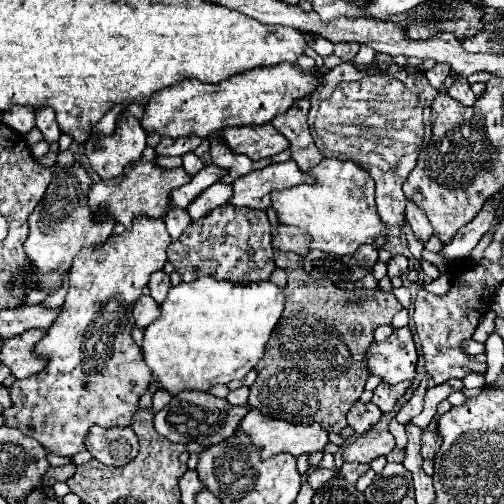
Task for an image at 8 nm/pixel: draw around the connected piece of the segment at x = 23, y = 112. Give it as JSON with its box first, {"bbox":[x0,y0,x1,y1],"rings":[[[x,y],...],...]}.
{"bbox":[1,106,35,132],"rings":[[[11,106],[11,110],[1,112],[1,122],[17,132],[29,132],[35,126],[35,110],[23,106]]]}

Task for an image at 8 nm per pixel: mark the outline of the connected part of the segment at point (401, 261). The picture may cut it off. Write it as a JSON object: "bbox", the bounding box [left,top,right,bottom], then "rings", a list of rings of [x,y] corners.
{"bbox":[387,254,409,278],"rings":[[[397,254],[387,262],[387,266],[389,266],[389,278],[391,276],[401,276],[401,274],[405,274],[409,270],[409,260],[407,260],[407,256]]]}

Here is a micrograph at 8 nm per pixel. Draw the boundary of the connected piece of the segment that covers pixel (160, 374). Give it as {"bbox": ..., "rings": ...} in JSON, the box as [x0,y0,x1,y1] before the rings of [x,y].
{"bbox":[141,278,283,394],"rings":[[[199,278],[189,284],[181,282],[179,286],[171,286],[167,298],[159,306],[159,318],[143,330],[141,352],[145,364],[153,372],[153,382],[157,384],[157,390],[165,390],[169,394],[179,394],[183,390],[207,392],[217,384],[227,384],[231,380],[247,376],[249,370],[263,356],[265,344],[281,318],[283,300],[283,290],[269,280],[239,286],[227,280],[219,282],[213,278]]]}

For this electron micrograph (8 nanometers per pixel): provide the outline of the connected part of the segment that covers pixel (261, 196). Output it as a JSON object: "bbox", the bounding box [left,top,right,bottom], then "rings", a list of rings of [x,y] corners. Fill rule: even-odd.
{"bbox":[227,160,313,210],"rings":[[[293,160],[283,164],[269,164],[263,170],[253,170],[239,180],[235,180],[233,196],[227,204],[231,206],[247,206],[255,210],[267,210],[271,206],[269,194],[273,190],[285,190],[297,186],[301,182],[313,182],[311,176],[301,172]]]}

